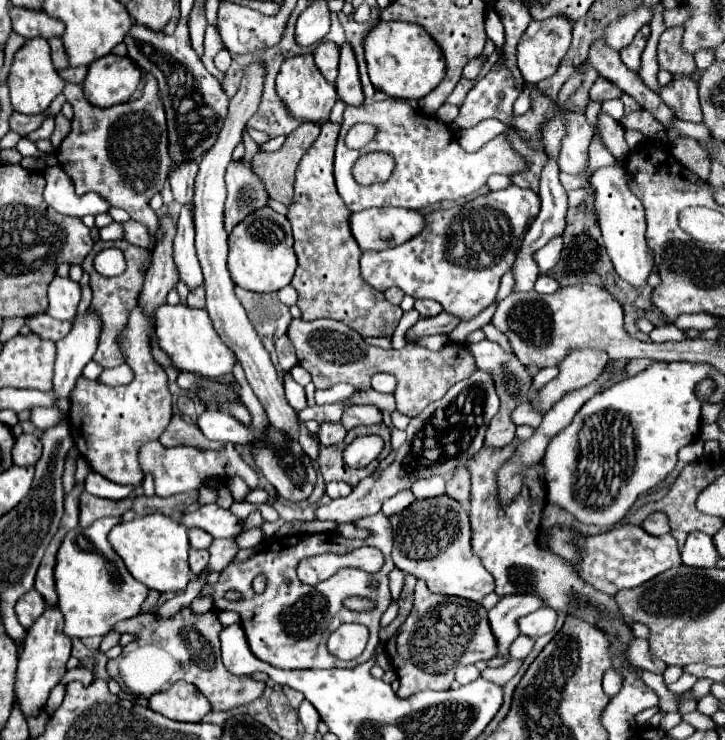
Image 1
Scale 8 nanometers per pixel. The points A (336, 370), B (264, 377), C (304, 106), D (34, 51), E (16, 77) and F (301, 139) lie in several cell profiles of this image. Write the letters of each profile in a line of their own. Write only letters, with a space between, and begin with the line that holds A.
A
B
C
D E
F

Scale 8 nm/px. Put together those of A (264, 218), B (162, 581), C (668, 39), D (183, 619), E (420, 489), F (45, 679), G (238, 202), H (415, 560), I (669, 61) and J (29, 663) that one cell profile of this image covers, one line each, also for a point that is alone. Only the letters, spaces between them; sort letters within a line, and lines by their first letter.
A
B
C I
D
E
F J
G
H

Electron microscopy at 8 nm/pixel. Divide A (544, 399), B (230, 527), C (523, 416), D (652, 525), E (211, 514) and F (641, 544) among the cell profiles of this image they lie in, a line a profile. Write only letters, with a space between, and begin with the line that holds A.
A
B E
C
D
F

